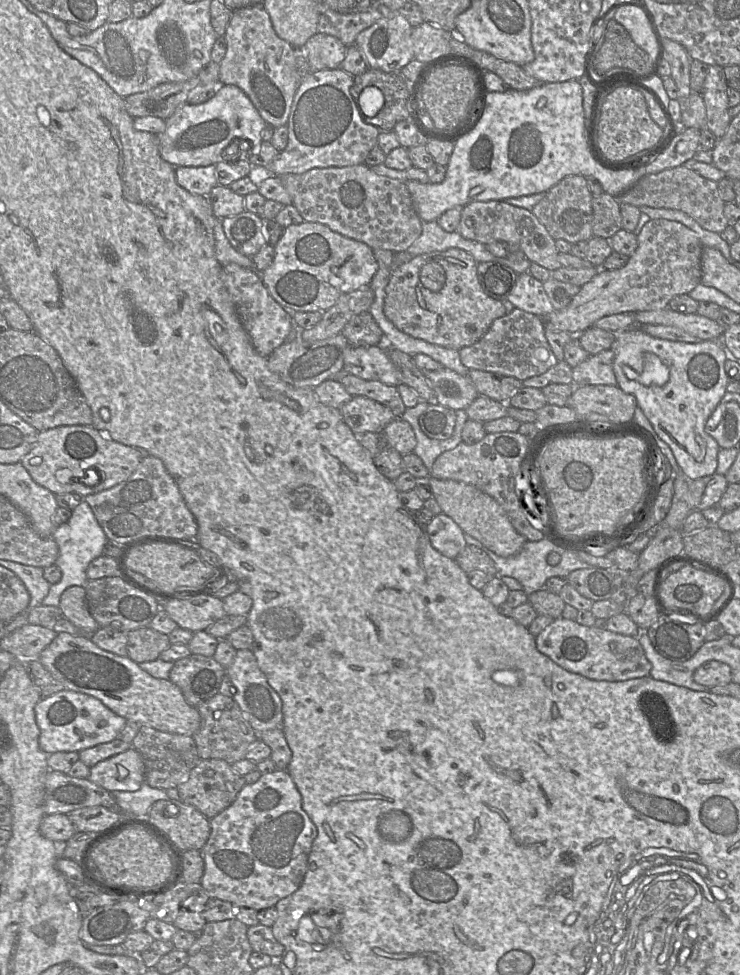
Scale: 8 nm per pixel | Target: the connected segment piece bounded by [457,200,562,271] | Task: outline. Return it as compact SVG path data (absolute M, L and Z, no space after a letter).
M475 201L463 207L457 231L466 239L489 244L505 241L518 246L531 262L535 262L550 271L562 267L558 261L559 251L555 239L551 237L544 225L528 209L513 206L506 201Z

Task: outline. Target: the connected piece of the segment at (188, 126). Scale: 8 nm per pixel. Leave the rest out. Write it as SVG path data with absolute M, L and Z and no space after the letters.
M219 85L214 96L204 103L184 103L165 122L164 132L156 134L160 154L175 168L216 165L225 161L225 149L235 154L244 142L251 144L253 154L262 143L261 131L267 124L249 97L235 85Z

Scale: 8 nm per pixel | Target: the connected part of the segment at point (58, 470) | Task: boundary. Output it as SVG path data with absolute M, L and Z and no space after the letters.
M66 425L38 432L21 463L37 484L55 495L73 493L86 497L126 480L136 470L144 455L147 454L108 438L93 426Z

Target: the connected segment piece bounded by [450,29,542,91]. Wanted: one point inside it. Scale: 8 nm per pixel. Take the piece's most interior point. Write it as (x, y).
(514, 77)

